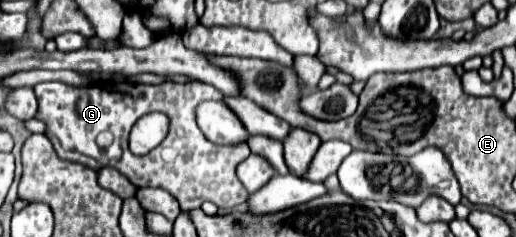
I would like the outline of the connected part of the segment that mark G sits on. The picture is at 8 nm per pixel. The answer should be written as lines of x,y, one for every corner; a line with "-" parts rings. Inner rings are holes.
126,80
126,82
96,82
96,84
92,84
84,90
76,90
76,88
72,88
68,84
62,84
62,82
42,82
42,84
34,86
34,92
36,92
36,98
38,98
36,118
46,122
46,126
48,126
46,136
56,146
56,152
58,152
60,158
86,164
92,170
112,166
118,172
122,172
138,188
142,188
142,186
164,188
180,202
182,210
200,208
200,204
204,200
214,202
218,208
234,208
234,206
248,200
246,188
236,178
236,166
250,156
248,144
218,146
218,144
210,142
208,138
204,138
204,134
198,130
198,124
196,124
196,106
200,102
204,102
204,100
224,100
224,96
212,84
204,84
200,80
190,80
190,82
184,82
184,84
162,82
162,84
156,84
156,86
150,86
150,84
134,84
134,82
-
156,110
166,112
170,116
168,136
164,138
164,142
160,146
156,146
148,154
144,154
144,156
132,154
130,146
128,146
128,136
130,136
130,130
132,130
134,122
140,116
144,116
148,112
156,112
-
102,134
110,136
108,142
104,142
104,144
98,142
98,136
102,136

